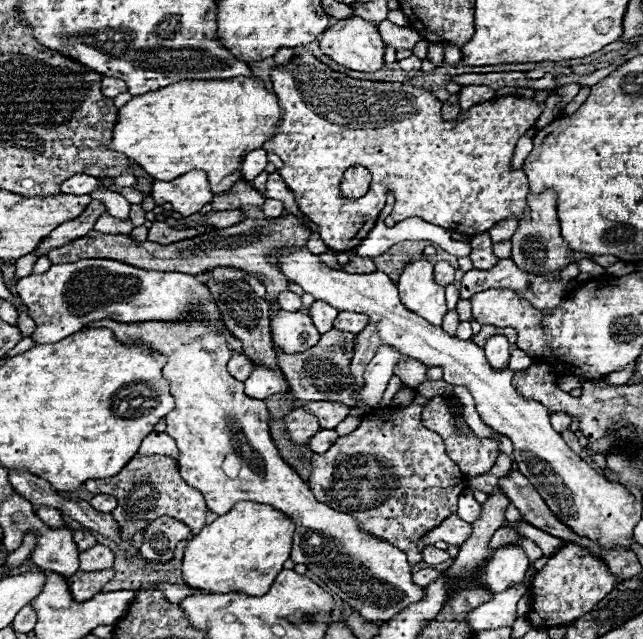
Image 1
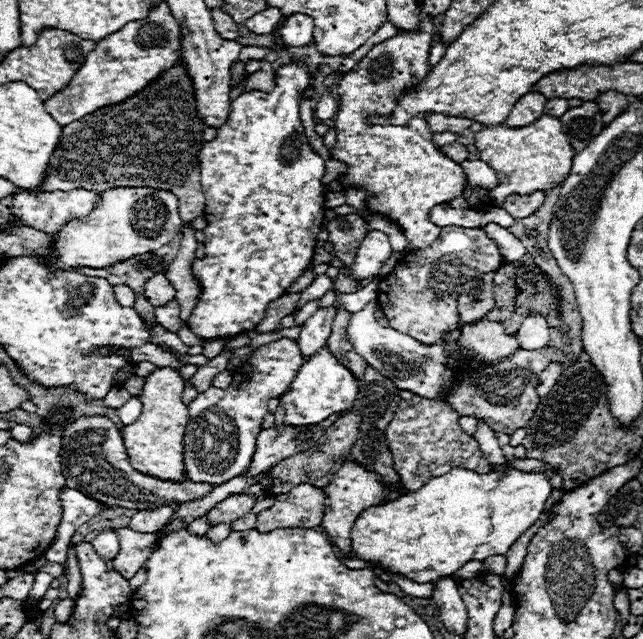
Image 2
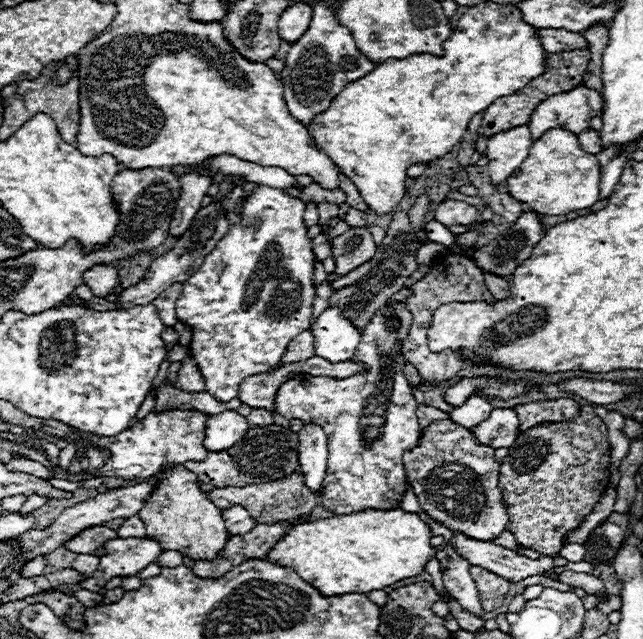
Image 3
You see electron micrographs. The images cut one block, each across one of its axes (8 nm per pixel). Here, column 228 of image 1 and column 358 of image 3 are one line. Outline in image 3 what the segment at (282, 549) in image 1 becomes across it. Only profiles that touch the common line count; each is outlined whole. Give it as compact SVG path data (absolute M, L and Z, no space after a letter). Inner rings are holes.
M366 508L354 514L294 526L272 552L268 552L268 558L294 568L302 580L308 580L324 596L348 592L366 594L424 572L428 560L436 556L436 548L430 540L432 528L428 522L420 520L418 514L404 512L402 508Z

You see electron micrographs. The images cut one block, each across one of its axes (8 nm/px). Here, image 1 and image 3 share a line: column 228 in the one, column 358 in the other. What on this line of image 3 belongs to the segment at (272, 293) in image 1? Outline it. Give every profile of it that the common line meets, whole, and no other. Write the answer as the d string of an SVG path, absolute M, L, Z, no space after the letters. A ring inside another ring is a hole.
M362 226L362 228L350 228L342 236L330 242L332 246L332 256L336 260L336 270L334 274L344 276L358 268L360 264L368 262L374 252L376 244L372 240L372 234Z

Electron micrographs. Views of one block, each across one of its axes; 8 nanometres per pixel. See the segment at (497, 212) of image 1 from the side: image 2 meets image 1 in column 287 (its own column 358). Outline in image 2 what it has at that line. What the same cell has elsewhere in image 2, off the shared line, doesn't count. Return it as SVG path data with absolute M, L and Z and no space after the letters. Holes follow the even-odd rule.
M426 16L414 32L400 32L376 44L360 62L358 70L350 70L338 82L340 110L336 114L336 148L330 150L334 160L350 164L350 170L342 174L344 186L360 184L366 188L366 206L374 212L390 216L410 242L410 248L402 254L394 252L390 260L380 270L380 276L392 272L402 256L408 252L426 248L432 244L440 228L428 222L426 214L436 204L446 204L456 196L462 196L466 186L464 170L458 162L446 158L432 142L432 132L426 118L416 116L408 126L368 126L366 118L370 114L390 114L394 110L396 98L412 84L424 80L428 74L428 52L434 40L432 18Z

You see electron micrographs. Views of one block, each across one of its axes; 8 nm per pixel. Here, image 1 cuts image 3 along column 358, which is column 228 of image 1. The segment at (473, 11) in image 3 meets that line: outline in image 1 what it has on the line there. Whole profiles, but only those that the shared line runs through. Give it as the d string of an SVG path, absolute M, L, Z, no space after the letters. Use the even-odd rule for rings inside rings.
M238 76L236 80L182 80L156 92L134 96L124 104L118 110L110 148L134 158L150 176L164 182L170 182L190 170L204 170L212 194L226 194L242 176L242 156L250 150L262 148L264 140L274 136L274 126L278 126L280 118L282 108L278 104L278 96L266 90L258 76Z

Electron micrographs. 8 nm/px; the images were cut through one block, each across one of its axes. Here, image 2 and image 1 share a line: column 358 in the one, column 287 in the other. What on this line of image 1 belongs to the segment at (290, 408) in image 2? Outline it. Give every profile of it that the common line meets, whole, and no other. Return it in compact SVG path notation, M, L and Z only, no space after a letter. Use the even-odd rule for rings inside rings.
M256 366L252 368L252 374L244 386L246 386L246 396L258 398L258 400L264 400L276 392L288 390L288 384L282 372L268 370L268 368L256 368Z

